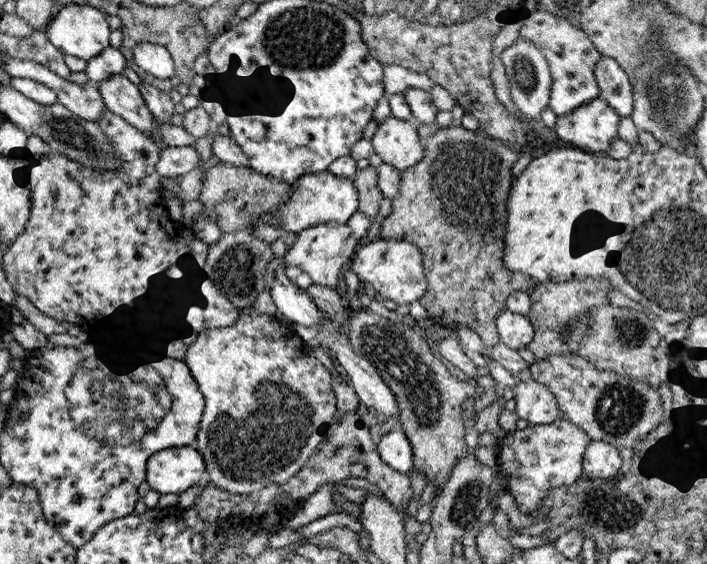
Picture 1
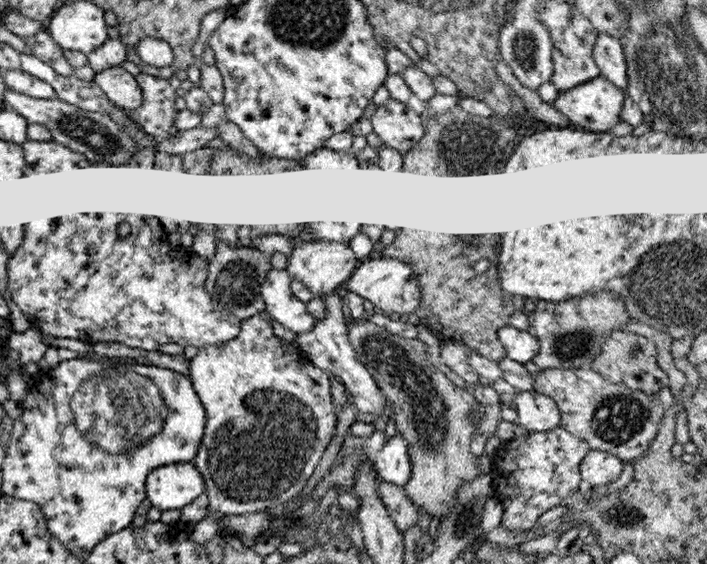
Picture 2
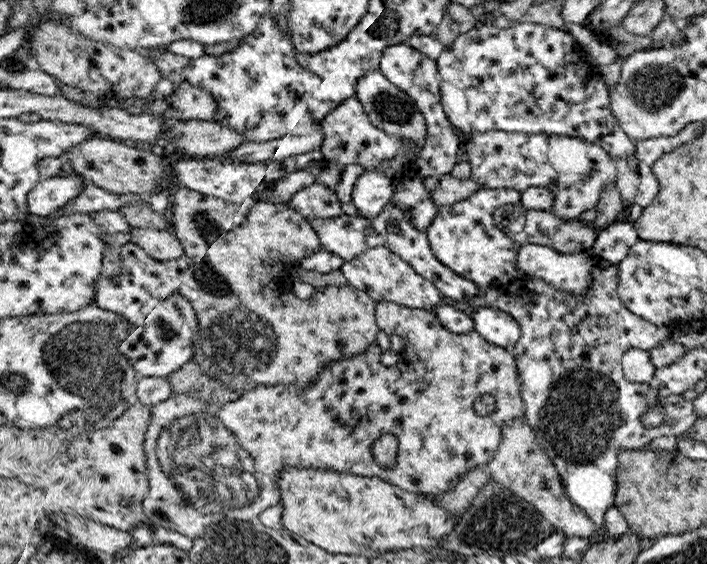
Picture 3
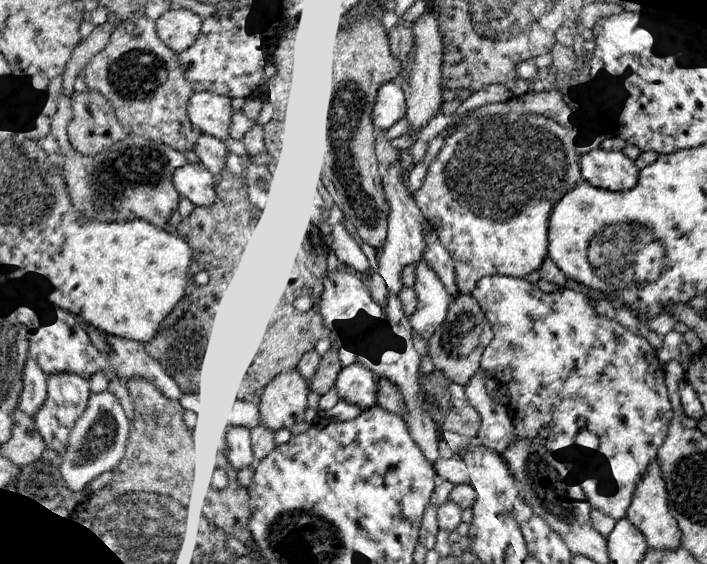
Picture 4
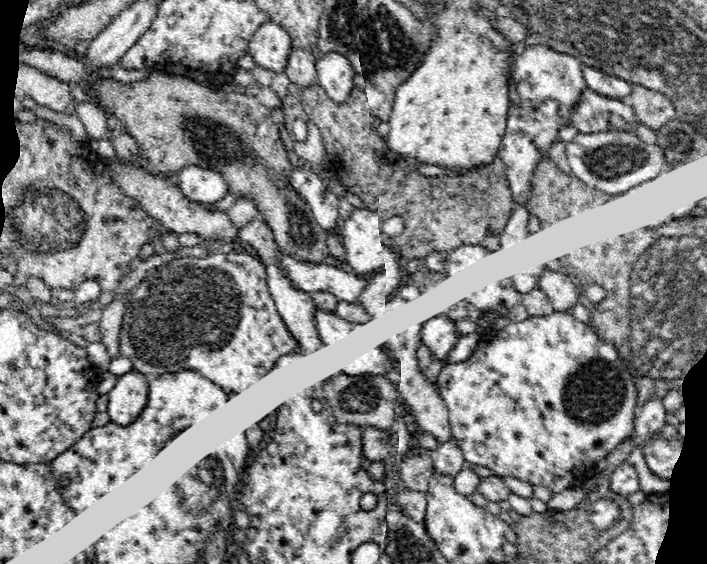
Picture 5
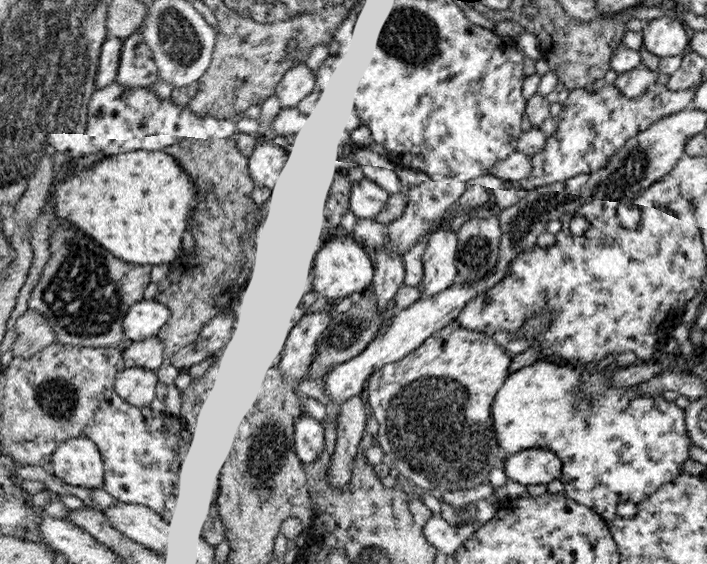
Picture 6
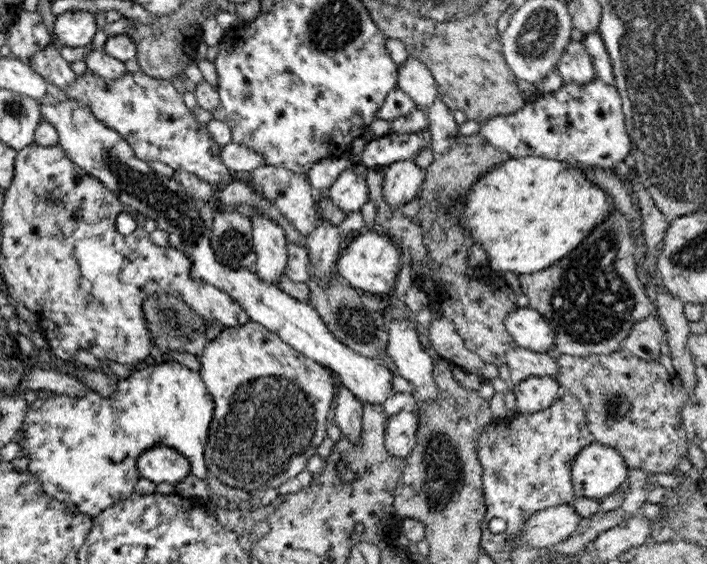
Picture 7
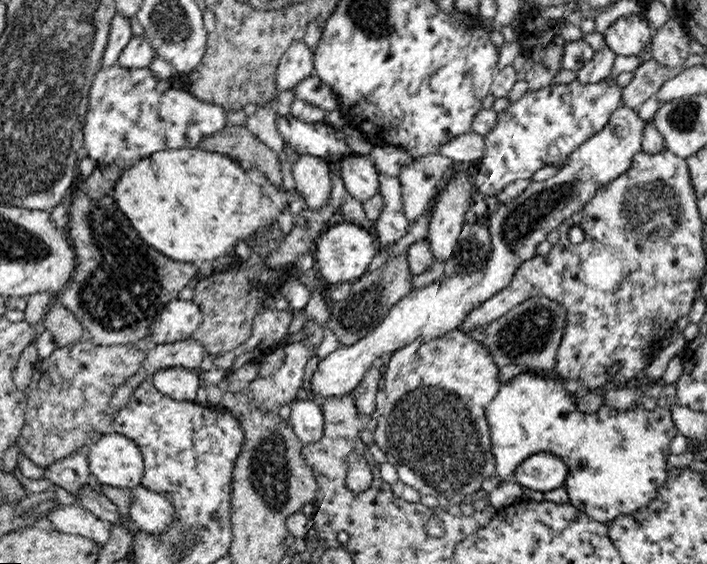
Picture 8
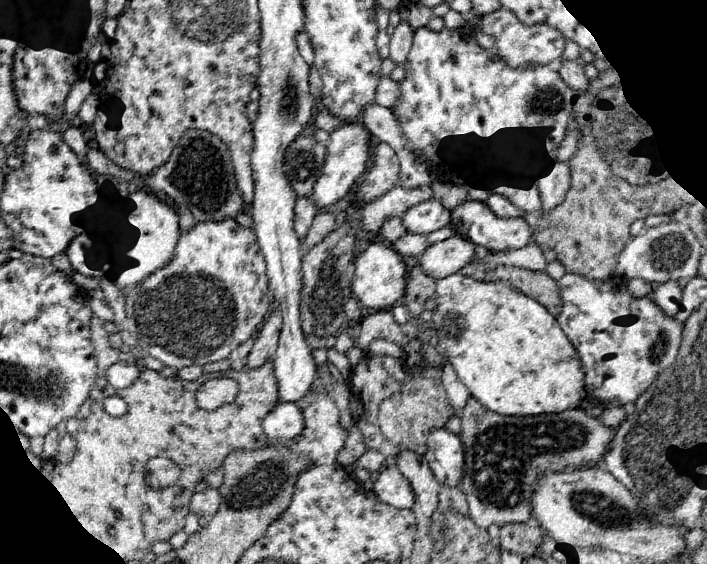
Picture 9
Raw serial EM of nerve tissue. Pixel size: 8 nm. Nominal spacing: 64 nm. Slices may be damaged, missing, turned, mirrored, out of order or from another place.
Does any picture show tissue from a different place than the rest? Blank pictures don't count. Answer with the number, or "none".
3

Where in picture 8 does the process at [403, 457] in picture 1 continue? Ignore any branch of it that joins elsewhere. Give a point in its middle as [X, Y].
[307, 417]

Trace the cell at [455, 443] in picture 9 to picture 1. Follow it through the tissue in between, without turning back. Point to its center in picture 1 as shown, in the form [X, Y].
[515, 331]

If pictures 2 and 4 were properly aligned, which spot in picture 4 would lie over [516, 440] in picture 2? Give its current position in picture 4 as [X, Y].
[244, 92]

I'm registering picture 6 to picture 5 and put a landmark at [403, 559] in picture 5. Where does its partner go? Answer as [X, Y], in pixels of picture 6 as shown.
[628, 188]

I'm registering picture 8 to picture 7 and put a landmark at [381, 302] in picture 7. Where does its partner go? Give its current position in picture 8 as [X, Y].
[331, 292]

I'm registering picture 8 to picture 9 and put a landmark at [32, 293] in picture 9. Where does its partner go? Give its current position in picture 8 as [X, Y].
[555, 537]

